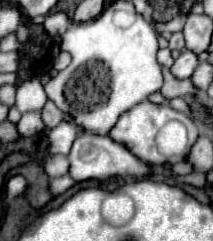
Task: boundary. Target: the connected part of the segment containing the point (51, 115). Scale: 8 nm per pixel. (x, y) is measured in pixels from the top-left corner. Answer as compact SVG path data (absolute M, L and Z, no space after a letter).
M46 101L44 109L42 109L42 119L44 119L44 123L46 123L48 127L58 125L60 121L72 121L72 117L70 117L70 115L64 115L52 101Z

